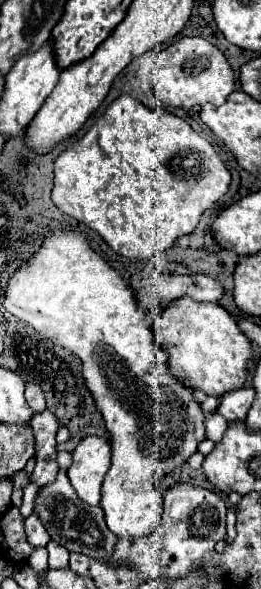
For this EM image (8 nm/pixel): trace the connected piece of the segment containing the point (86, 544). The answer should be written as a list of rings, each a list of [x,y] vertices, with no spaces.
[[[59,471],[57,481],[51,485],[45,485],[41,489],[41,493],[35,499],[35,511],[39,513],[41,521],[45,523],[51,539],[57,541],[59,545],[67,547],[69,551],[77,551],[77,553],[97,557],[101,561],[111,557],[113,545],[119,537],[113,535],[109,531],[109,527],[105,525],[105,515],[103,515],[101,507],[91,507],[91,505],[83,503],[81,499],[77,499],[77,493],[73,491],[65,471]]]

